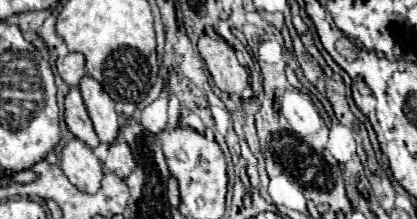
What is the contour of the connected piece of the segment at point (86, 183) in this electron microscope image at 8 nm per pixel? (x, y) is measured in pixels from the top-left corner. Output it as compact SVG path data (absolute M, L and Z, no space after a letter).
M70 139L62 151L60 167L74 187L84 193L96 193L102 181L102 163L90 147L78 139Z

